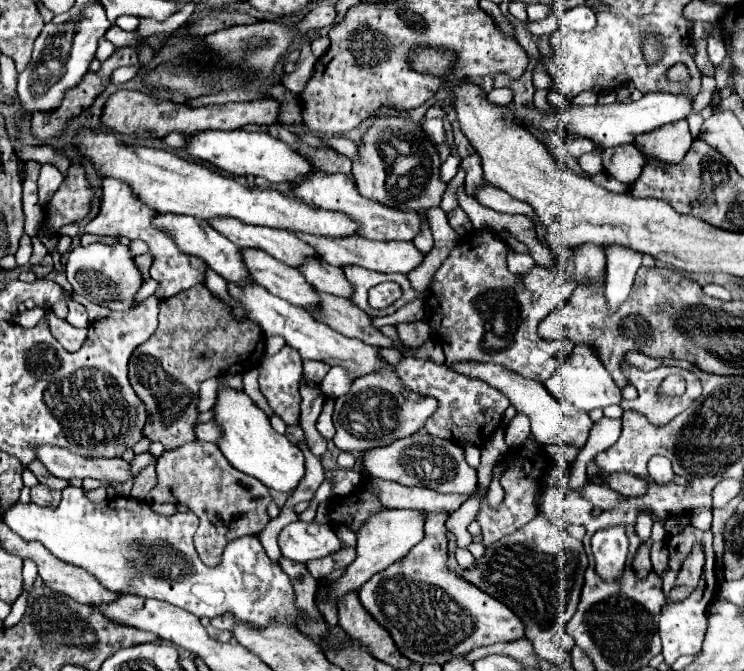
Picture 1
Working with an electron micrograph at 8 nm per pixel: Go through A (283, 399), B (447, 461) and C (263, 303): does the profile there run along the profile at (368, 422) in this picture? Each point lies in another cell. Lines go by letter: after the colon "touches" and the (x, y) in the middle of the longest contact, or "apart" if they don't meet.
A: apart
B: touches (395, 440)
C: touches (369, 372)

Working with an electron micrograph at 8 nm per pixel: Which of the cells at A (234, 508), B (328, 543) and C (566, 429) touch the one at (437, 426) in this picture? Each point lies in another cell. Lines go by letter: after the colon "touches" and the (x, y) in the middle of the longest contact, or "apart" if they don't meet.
A: apart
B: apart
C: touches (483, 381)

